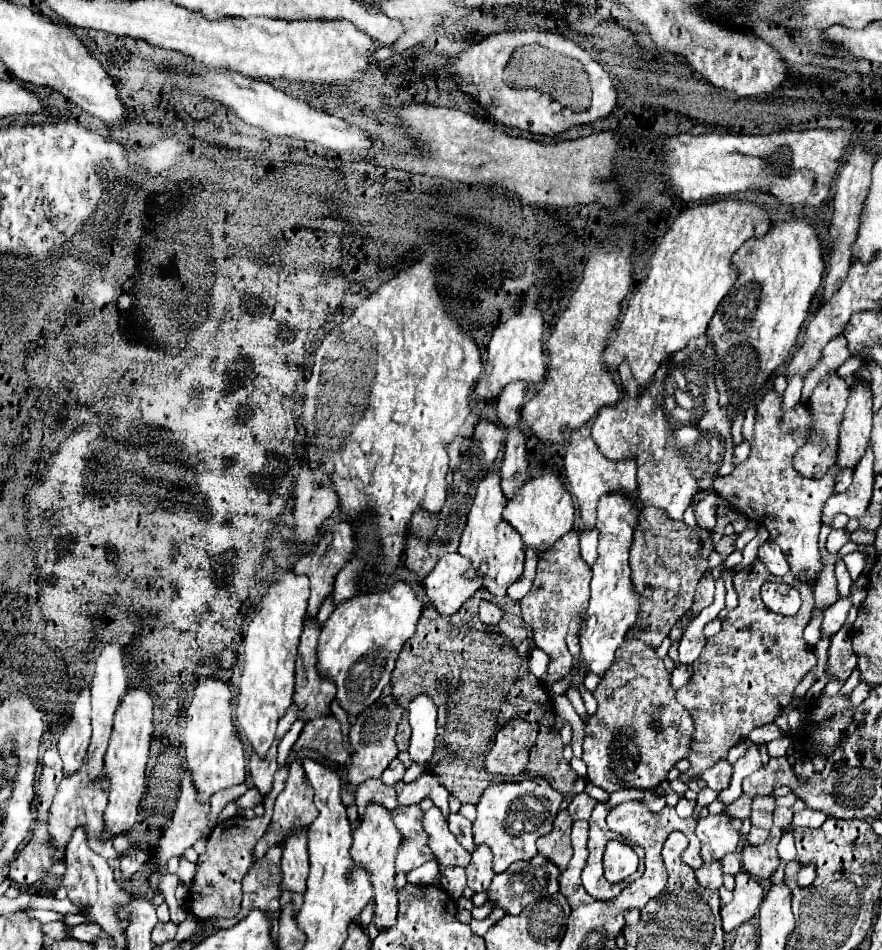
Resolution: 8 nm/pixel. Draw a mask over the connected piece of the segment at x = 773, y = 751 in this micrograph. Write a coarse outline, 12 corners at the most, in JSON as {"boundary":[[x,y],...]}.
{"boundary":[[789,739],[767,743],[771,757],[787,755]]}

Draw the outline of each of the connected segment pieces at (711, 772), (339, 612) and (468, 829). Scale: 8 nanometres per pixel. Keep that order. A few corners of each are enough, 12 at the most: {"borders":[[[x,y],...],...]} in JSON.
{"borders":[[[727,759],[703,771],[703,779],[719,793],[729,785],[733,765]],[[355,593],[325,621],[319,673],[349,715],[379,699],[423,601]],[[449,813],[448,827],[458,842],[473,853],[472,822]]]}

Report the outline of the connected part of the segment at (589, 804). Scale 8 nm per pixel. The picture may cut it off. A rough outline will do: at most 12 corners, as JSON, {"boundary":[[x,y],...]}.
{"boundary":[[585,791],[569,803],[573,819],[591,817],[595,803]]}

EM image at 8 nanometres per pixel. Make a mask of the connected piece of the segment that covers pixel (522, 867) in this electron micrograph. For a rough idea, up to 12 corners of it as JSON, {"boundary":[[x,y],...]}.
{"boundary":[[543,855],[497,873],[489,899],[509,915],[557,893],[561,869]]}

